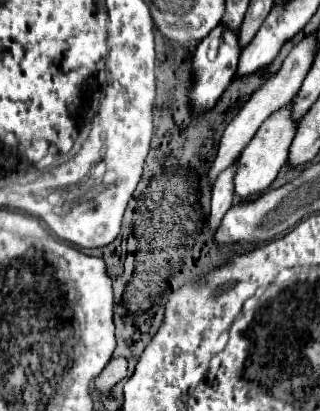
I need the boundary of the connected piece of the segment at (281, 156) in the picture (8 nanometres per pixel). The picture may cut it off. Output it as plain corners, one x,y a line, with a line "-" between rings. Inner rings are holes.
292,103
280,107
276,113
272,113
272,117
268,117
268,121
264,121
264,125
258,129
256,137
248,143
248,147
240,155
240,161
238,161
240,169
238,169
236,181
234,181
234,189
236,189
238,197
246,199
250,195
258,195
276,179
278,171
288,161
288,149
296,137
296,129
298,129
298,123
292,117

